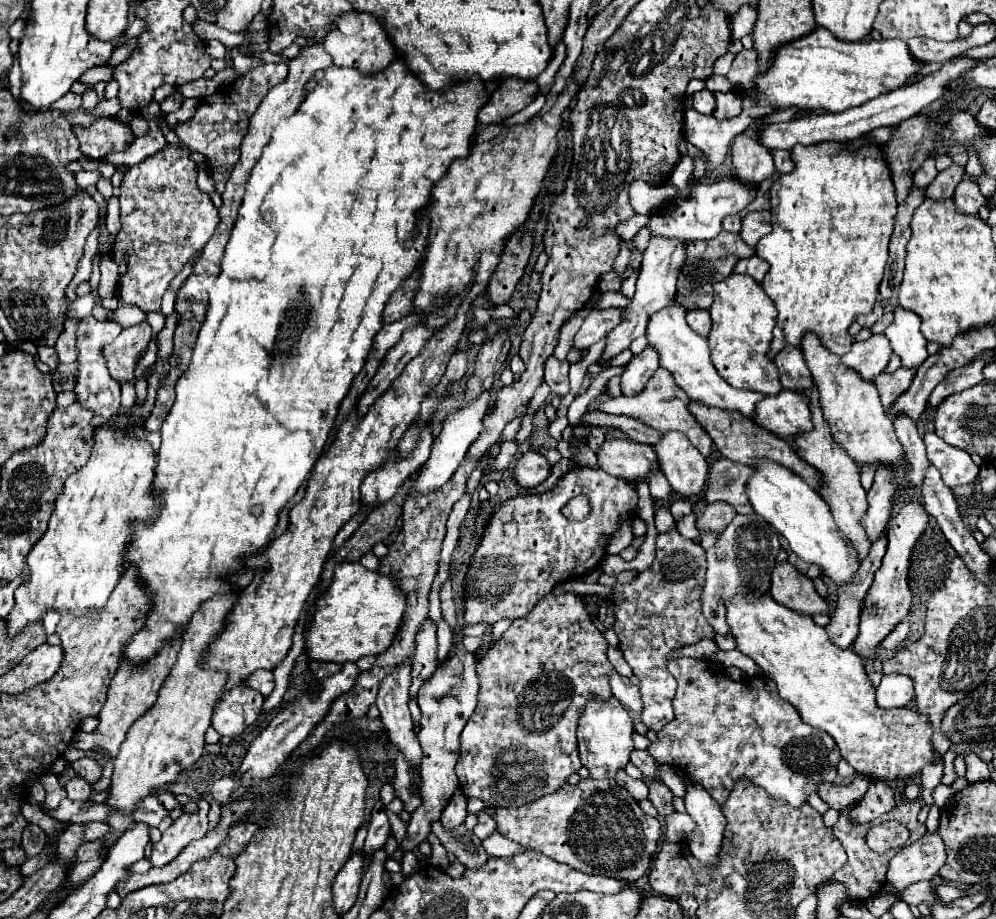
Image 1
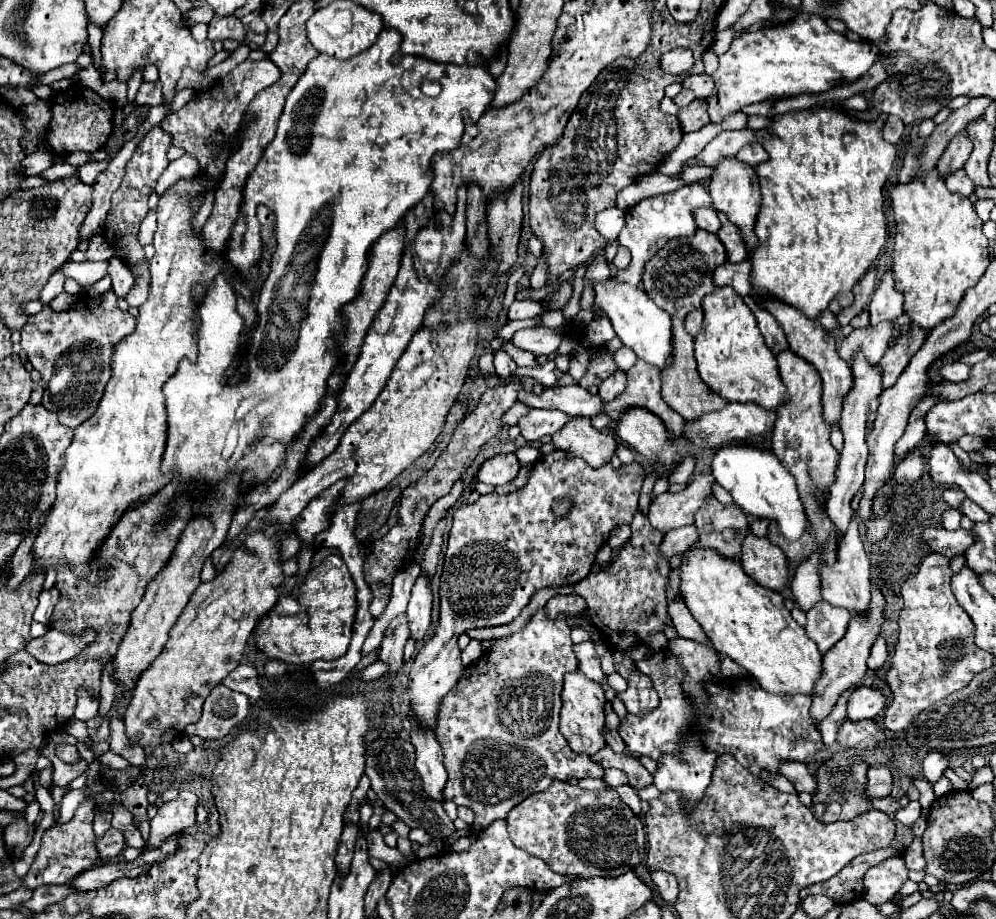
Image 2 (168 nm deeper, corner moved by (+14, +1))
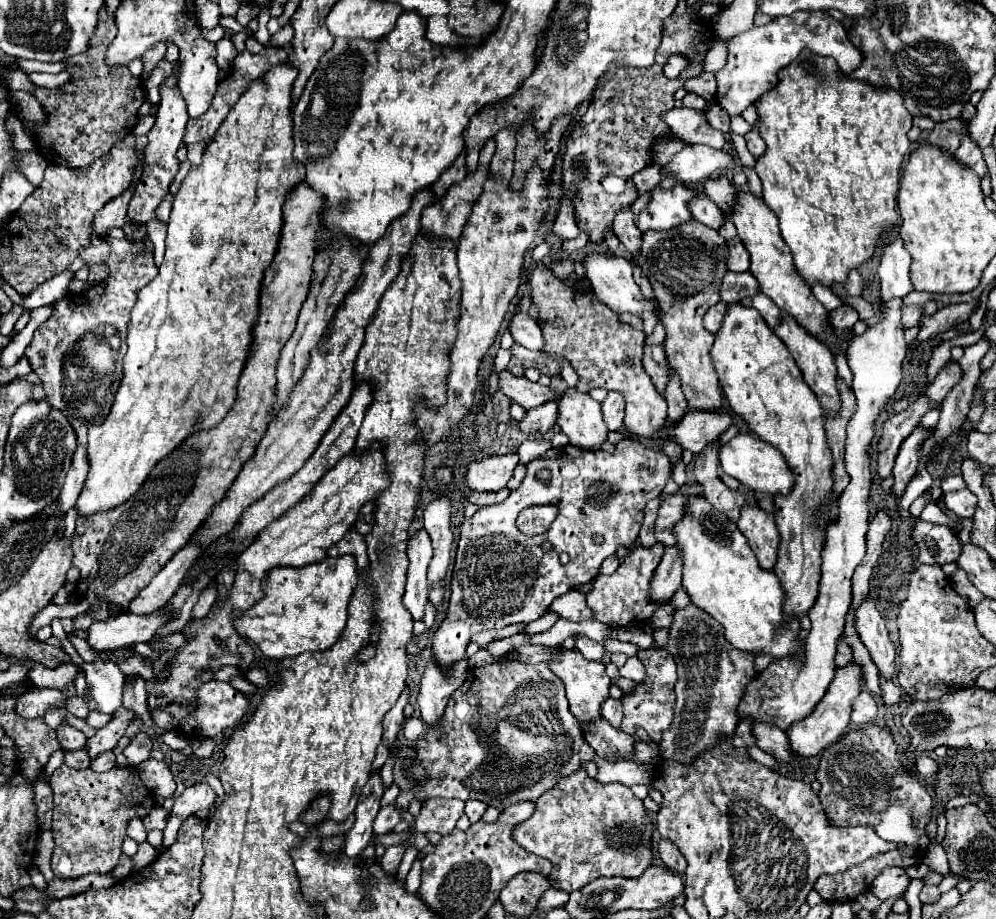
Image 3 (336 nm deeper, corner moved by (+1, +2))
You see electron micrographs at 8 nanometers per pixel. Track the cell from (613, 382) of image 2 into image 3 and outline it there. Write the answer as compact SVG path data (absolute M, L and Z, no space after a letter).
M610 391L602 401L602 415L608 431L620 431L620 427L624 425L624 401L618 391Z

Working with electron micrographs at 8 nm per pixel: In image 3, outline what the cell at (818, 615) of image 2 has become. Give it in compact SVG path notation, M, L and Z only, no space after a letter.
M840 639L838 643L838 653L836 653L836 667L846 667L852 661L850 657L850 647L846 645L844 639Z

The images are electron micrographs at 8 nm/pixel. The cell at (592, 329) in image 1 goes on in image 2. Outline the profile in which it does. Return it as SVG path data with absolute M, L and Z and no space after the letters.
M539 326L539 328L523 328L523 330L517 330L511 338L511 342L521 348L521 350L527 350L527 352L533 352L533 354L545 354L545 356L551 356L557 346L561 344L563 340L563 334L559 330L551 330L547 326Z

